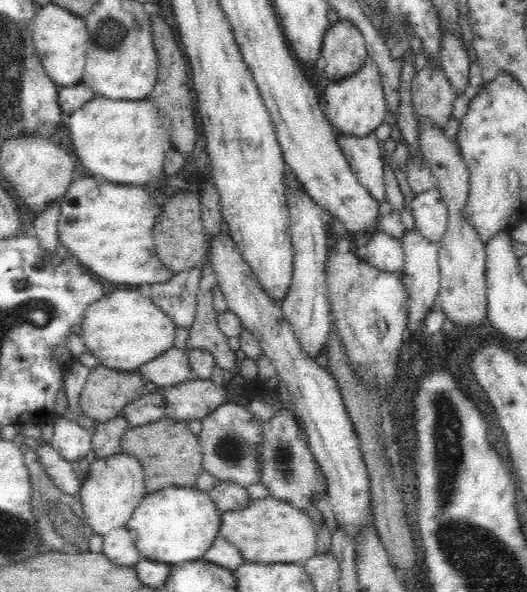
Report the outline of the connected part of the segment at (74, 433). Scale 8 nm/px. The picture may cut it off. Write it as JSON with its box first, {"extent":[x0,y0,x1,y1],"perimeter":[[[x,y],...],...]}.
{"extent":[50,413,92,462],"perimeter":[[[57,413],[51,422],[54,425],[54,435],[50,444],[62,459],[75,462],[84,458],[92,449],[92,434],[79,424],[70,422]]]}

